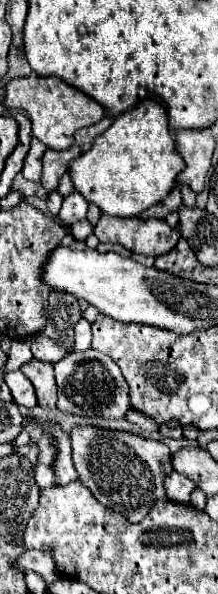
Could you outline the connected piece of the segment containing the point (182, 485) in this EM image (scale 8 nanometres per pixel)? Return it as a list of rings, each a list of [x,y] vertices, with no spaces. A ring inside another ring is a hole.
[[[175,471],[165,479],[165,487],[167,487],[167,499],[175,503],[187,503],[187,505],[191,503],[191,493],[199,489],[189,477],[183,477]]]

